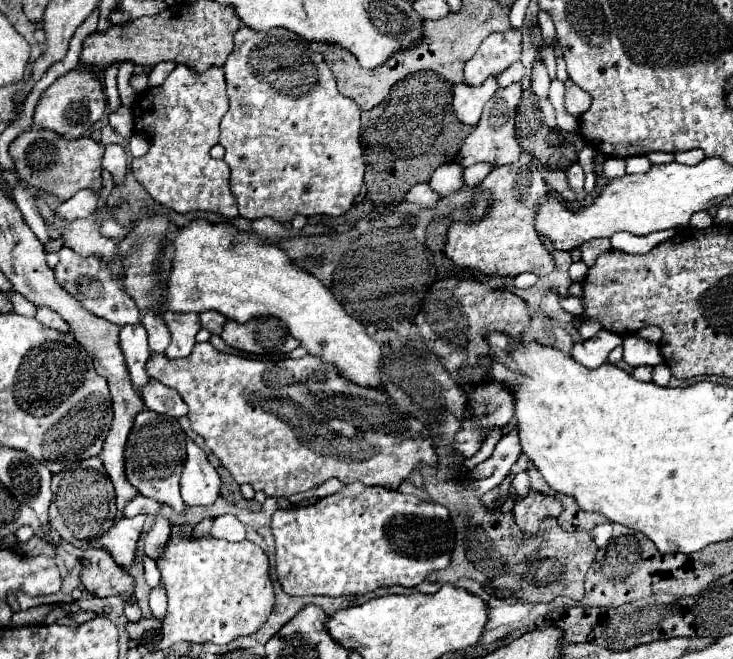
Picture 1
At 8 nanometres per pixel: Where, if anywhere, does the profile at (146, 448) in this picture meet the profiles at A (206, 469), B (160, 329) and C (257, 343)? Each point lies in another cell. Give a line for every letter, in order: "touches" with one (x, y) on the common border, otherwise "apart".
A: touches (181, 473)
B: apart
C: apart

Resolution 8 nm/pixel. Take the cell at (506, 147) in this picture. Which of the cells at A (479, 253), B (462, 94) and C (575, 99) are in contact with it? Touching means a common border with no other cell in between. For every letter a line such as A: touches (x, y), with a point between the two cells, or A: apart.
A: touches (510, 163)
B: touches (484, 106)
C: apart

